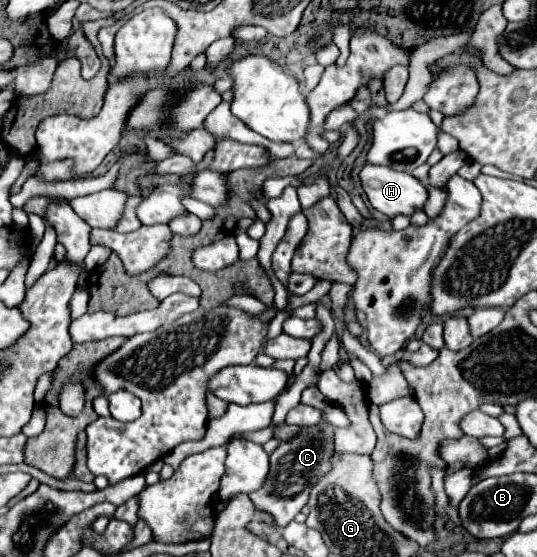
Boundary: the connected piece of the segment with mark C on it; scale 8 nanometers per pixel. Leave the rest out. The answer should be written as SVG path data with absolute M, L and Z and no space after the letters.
M322 421L316 427L306 427L294 441L278 445L270 455L270 473L262 485L262 489L250 493L258 511L270 513L274 517L274 527L284 529L296 513L306 505L312 487L318 479L330 469L330 457L334 453L334 427Z

